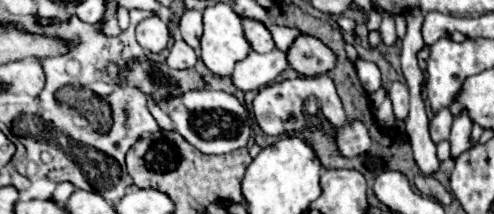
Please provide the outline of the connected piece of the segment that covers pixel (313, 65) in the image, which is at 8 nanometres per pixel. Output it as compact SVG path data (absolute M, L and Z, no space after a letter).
M300 36L300 40L288 48L288 62L302 76L326 74L336 66L336 60L336 54L312 36Z

